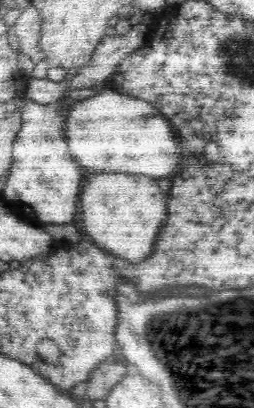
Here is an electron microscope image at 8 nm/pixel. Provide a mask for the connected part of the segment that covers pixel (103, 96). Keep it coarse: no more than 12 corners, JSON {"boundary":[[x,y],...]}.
{"boundary":[[143,99],[72,103],[69,152],[92,171],[168,177],[178,141]]}

